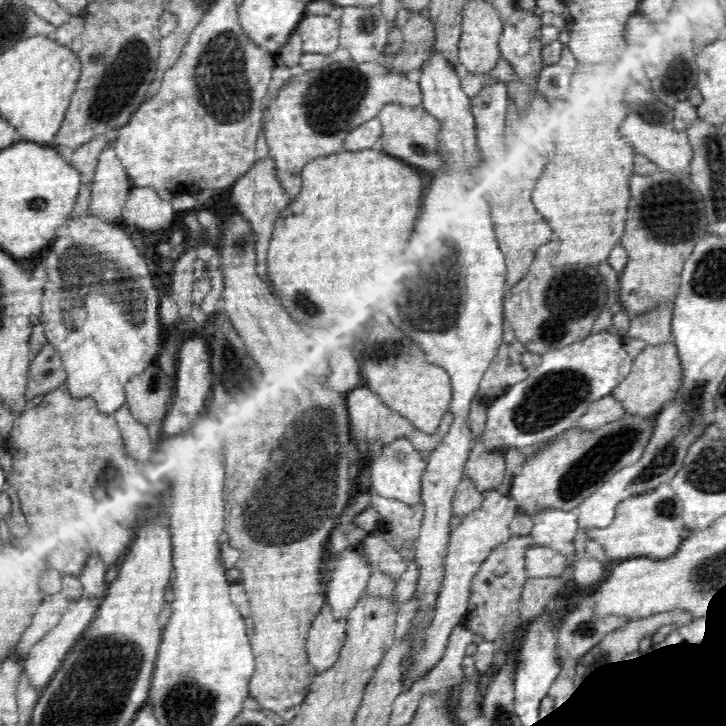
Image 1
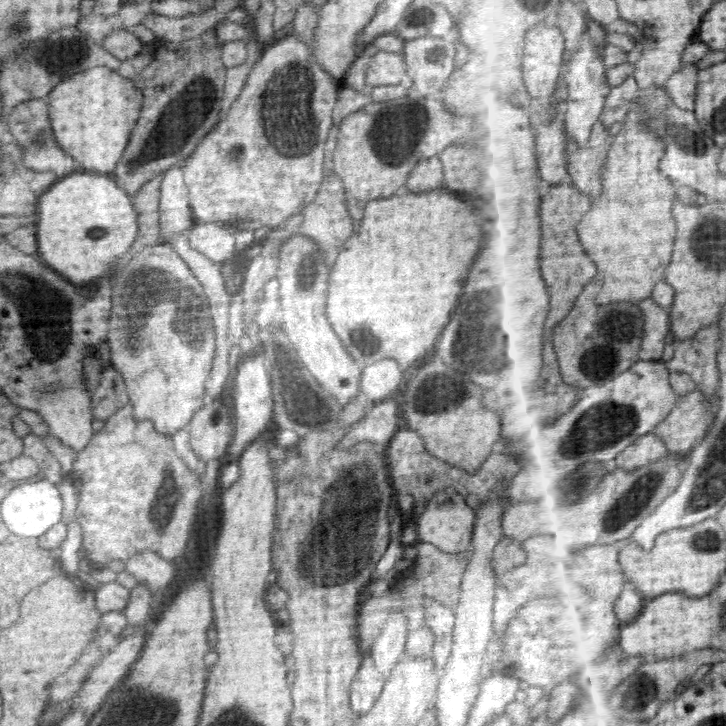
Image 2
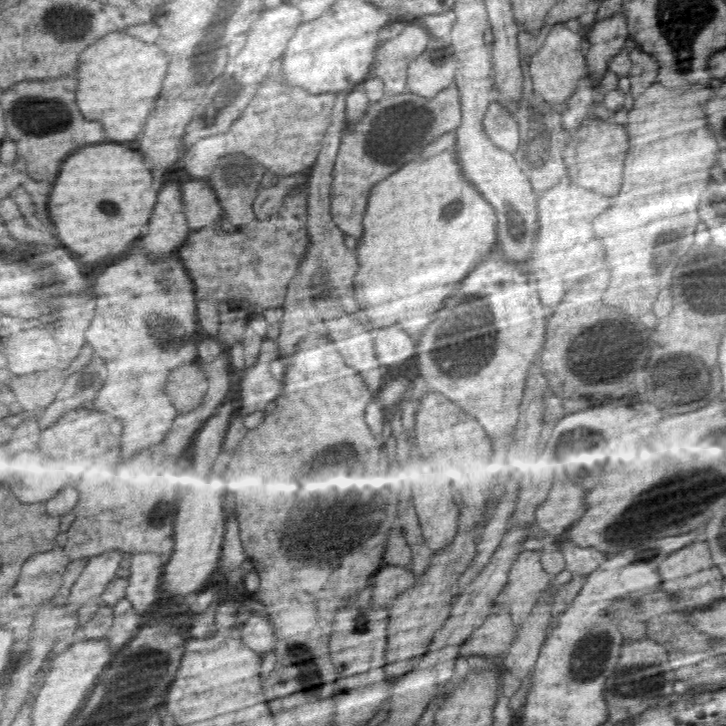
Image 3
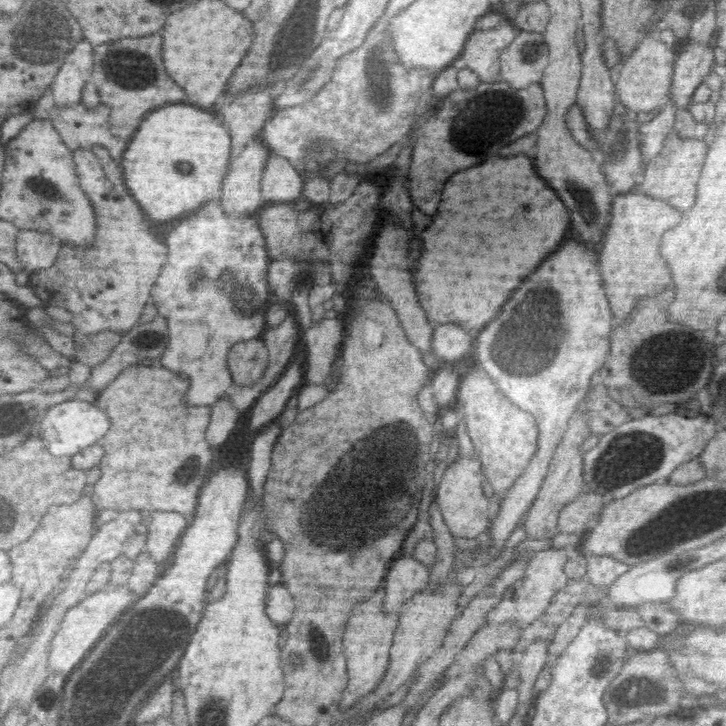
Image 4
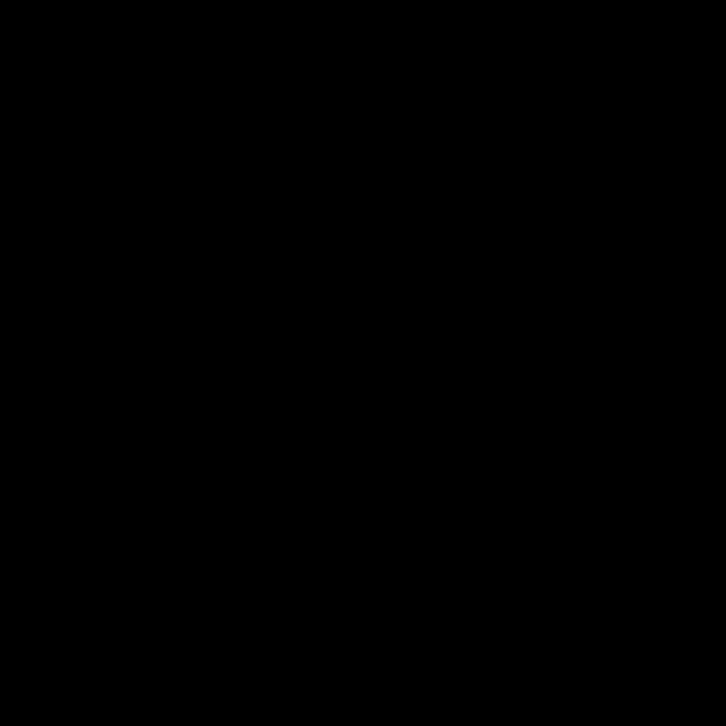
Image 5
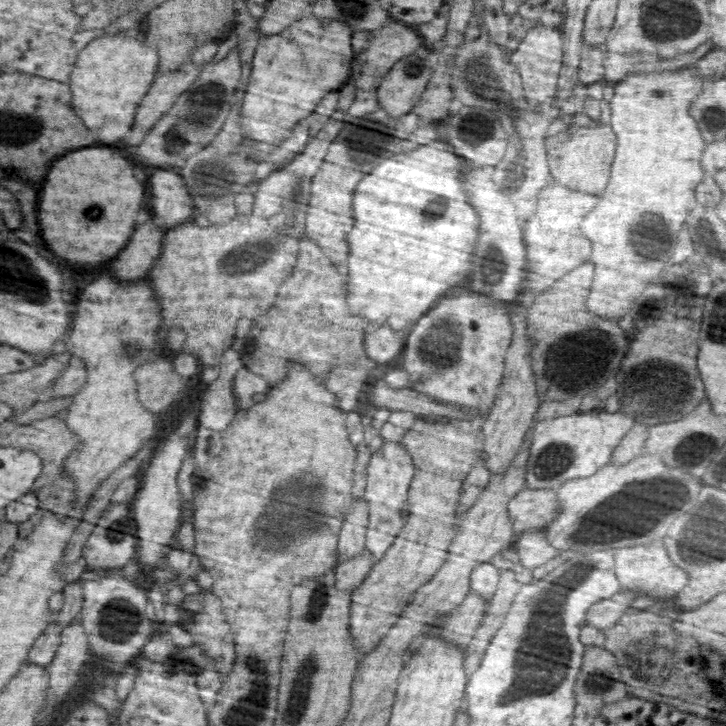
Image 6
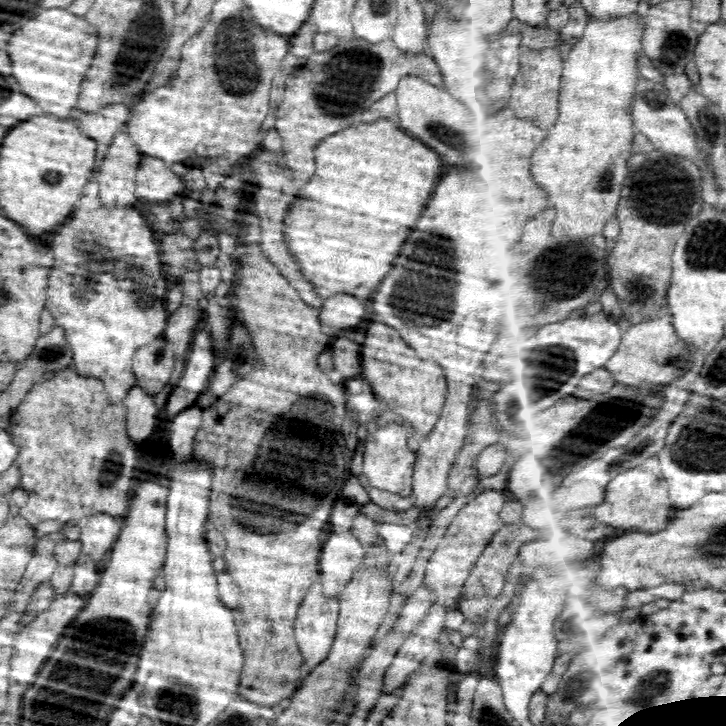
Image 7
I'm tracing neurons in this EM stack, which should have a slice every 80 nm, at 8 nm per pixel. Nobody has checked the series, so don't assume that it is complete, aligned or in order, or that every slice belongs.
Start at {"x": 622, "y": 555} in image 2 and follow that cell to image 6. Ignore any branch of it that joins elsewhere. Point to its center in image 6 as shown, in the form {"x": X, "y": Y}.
{"x": 647, "y": 569}

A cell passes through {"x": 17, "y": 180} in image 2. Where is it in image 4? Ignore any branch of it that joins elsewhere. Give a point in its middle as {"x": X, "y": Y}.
{"x": 81, "y": 128}

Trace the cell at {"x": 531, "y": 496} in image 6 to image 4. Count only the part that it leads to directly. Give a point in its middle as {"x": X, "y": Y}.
{"x": 575, "y": 520}

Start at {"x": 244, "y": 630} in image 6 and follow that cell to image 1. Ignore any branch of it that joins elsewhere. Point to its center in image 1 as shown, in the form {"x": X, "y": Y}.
{"x": 286, "y": 447}

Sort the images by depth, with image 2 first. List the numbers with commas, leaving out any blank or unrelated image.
2, 1, 7, 4, 3, 6

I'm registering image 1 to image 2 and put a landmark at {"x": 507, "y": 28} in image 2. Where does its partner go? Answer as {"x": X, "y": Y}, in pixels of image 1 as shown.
{"x": 446, "y": 9}

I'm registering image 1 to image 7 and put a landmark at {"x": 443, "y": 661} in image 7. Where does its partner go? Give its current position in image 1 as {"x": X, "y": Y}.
{"x": 454, "y": 668}

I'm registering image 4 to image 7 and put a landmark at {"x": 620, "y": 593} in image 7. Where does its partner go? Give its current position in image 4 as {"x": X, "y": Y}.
{"x": 670, "y": 690}

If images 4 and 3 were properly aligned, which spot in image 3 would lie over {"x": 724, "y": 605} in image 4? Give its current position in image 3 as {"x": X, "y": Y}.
{"x": 705, "y": 589}

